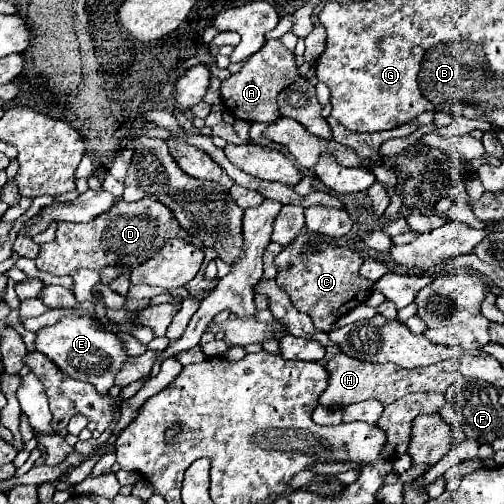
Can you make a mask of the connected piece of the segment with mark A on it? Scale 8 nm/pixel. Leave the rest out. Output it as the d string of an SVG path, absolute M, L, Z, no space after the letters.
M269 40L259 52L255 52L247 64L241 68L241 72L231 74L227 80L221 82L219 94L225 102L223 106L227 112L235 118L241 118L247 122L275 122L279 118L279 106L277 106L277 94L297 80L297 64L293 52L289 52L279 40Z

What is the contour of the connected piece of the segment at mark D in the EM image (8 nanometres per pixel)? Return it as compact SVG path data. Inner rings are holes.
M143 198L137 202L119 200L111 210L107 210L91 222L59 222L57 238L49 244L41 244L35 264L41 272L49 272L55 276L73 274L79 268L101 272L107 266L121 266L121 274L115 280L111 280L111 290L127 294L131 286L131 268L145 262L149 254L157 254L157 250L161 250L161 242L167 242L169 238L183 238L183 228L179 226L179 222L167 206L153 198Z

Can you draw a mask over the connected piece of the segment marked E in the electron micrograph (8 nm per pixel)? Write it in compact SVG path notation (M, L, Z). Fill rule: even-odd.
M67 316L53 326L41 328L37 332L35 348L45 356L49 356L49 360L53 360L65 374L69 374L75 380L93 384L101 394L107 394L109 388L115 384L117 370L121 370L127 358L123 342L119 340L117 334L97 326L91 318L77 318L77 316Z

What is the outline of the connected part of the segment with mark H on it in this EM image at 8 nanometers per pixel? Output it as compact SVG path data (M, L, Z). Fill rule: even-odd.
M339 352L327 362L329 370L329 386L321 394L319 404L323 406L349 406L355 402L363 402L369 398L381 400L383 404L395 402L399 396L405 396L409 392L443 392L447 390L455 380L459 380L459 372L453 370L447 362L437 362L425 368L413 368L405 370L397 364L369 364L357 358L349 358L347 354Z

